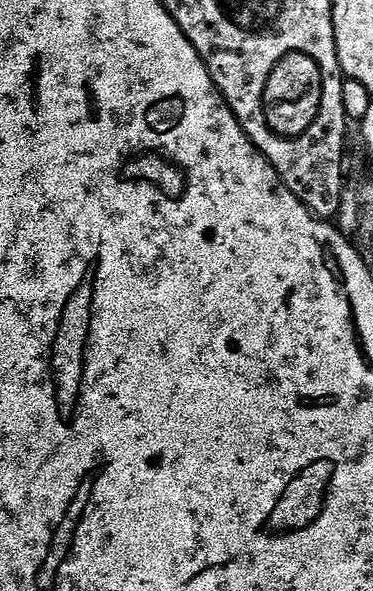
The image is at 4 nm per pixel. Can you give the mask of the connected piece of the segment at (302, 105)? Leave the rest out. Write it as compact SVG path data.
M291 52L277 64L271 64L259 98L259 112L271 128L285 134L297 134L313 120L315 112L323 110L325 82L321 82L319 66L321 62L317 62L315 56L303 56L297 52Z

